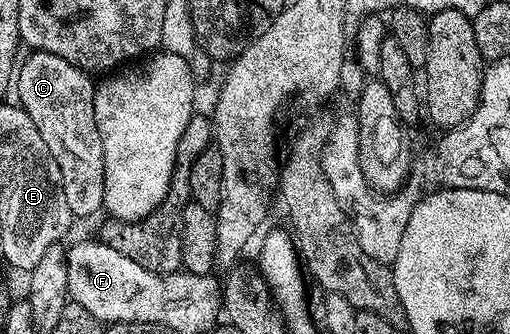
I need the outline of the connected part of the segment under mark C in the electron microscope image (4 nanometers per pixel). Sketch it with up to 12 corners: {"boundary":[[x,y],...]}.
{"boundary":[[31,52],[19,105],[74,219],[104,206],[91,74]]}

